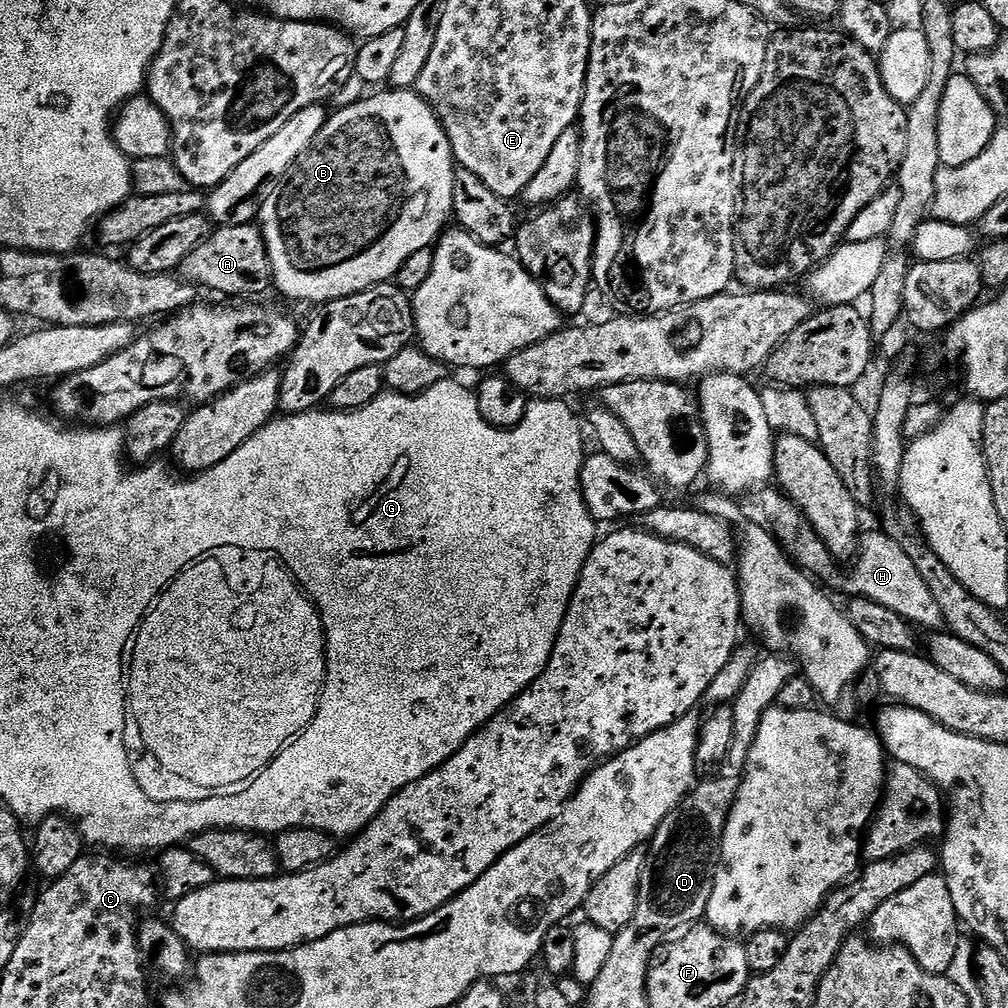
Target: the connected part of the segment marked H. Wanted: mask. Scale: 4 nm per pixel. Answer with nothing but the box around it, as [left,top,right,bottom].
[844,530,945,630]

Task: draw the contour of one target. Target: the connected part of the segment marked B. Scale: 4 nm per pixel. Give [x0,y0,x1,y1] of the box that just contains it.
[258,90,457,306]

